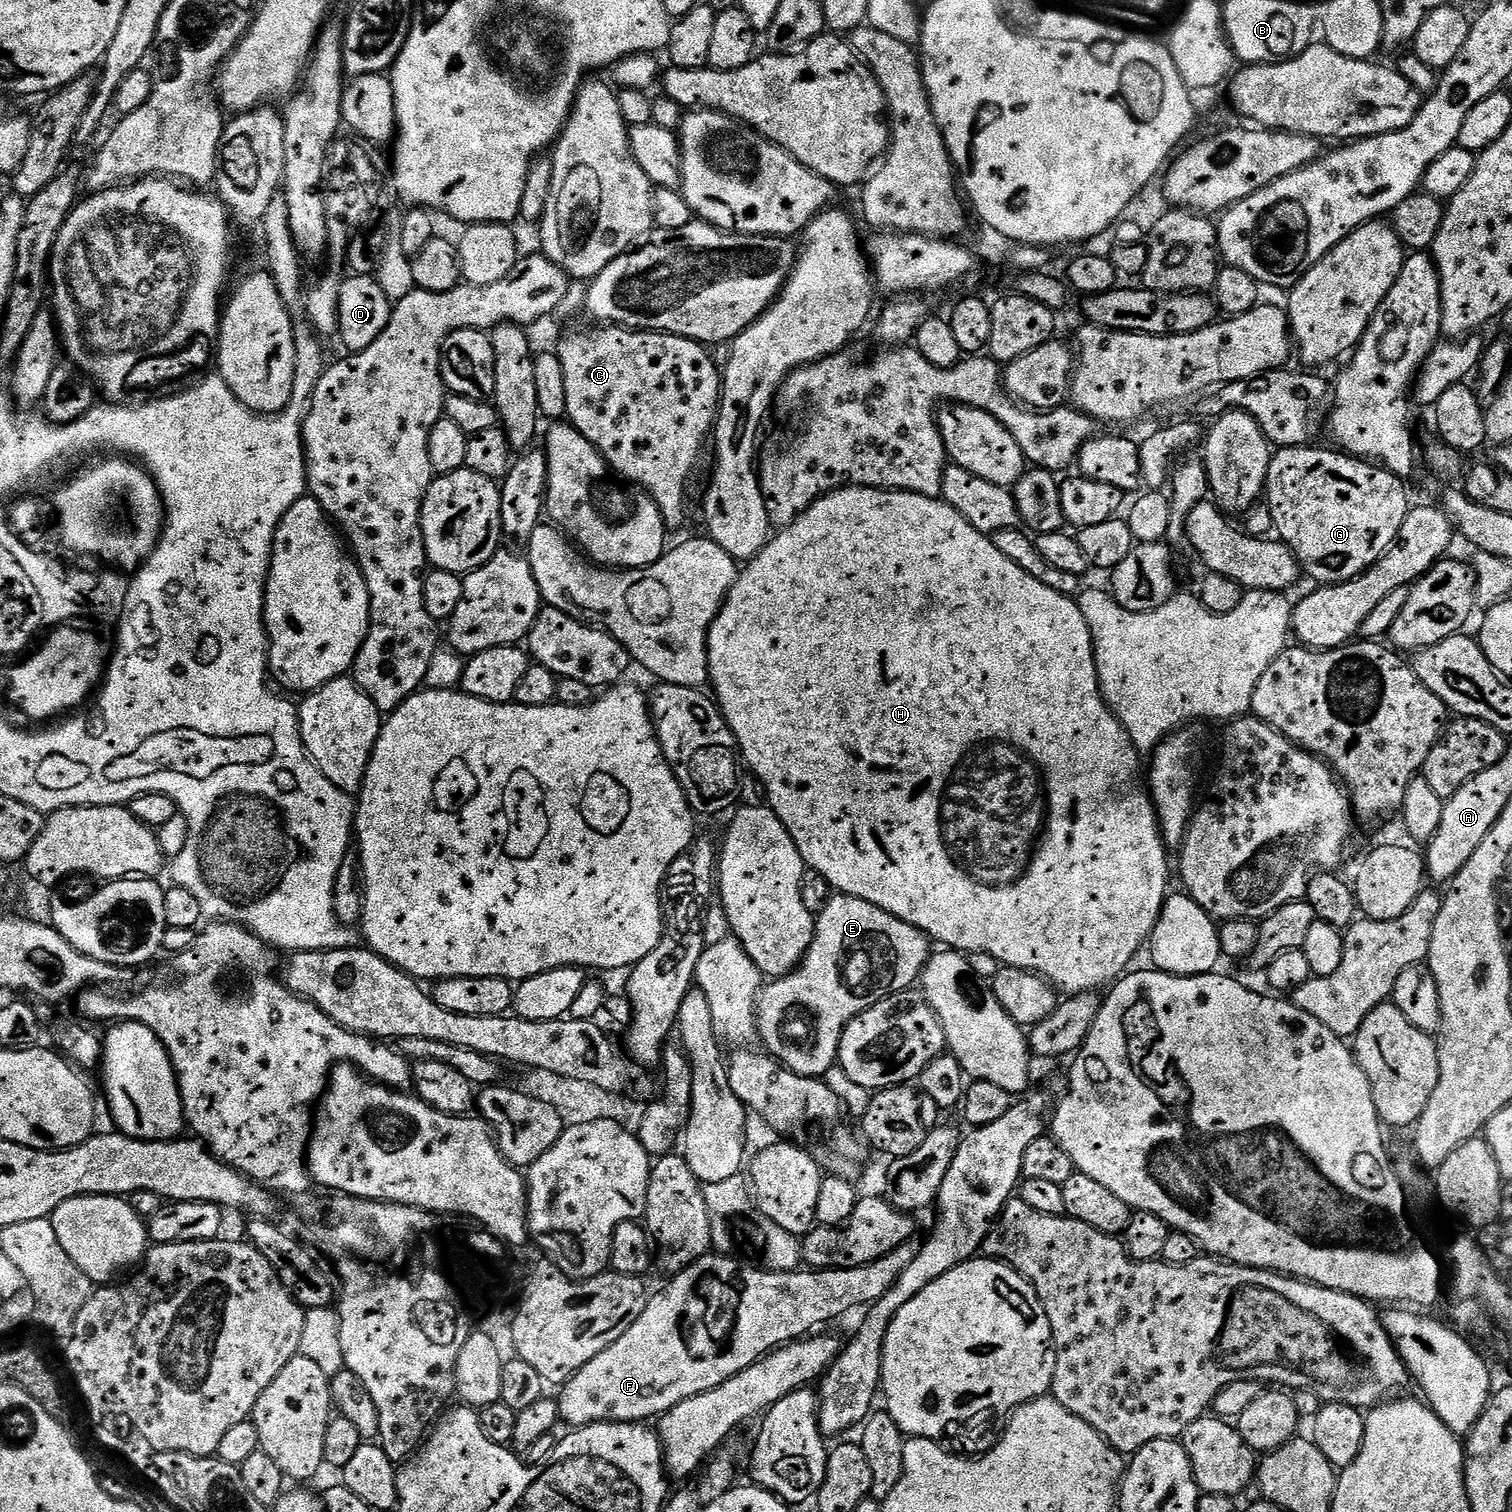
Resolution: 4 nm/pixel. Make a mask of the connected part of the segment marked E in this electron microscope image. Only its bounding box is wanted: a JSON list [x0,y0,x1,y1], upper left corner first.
[756,894,930,1077]

